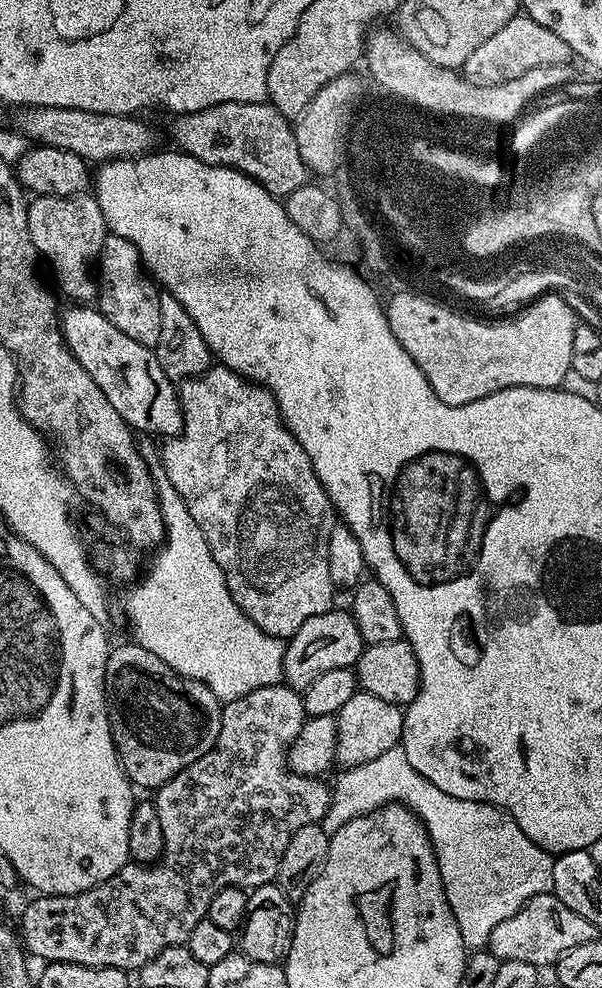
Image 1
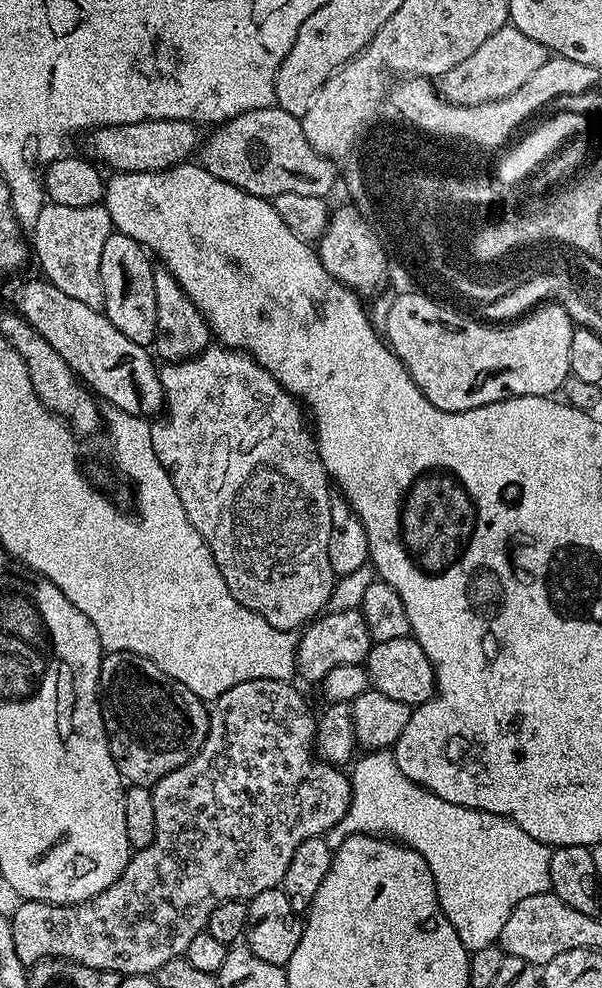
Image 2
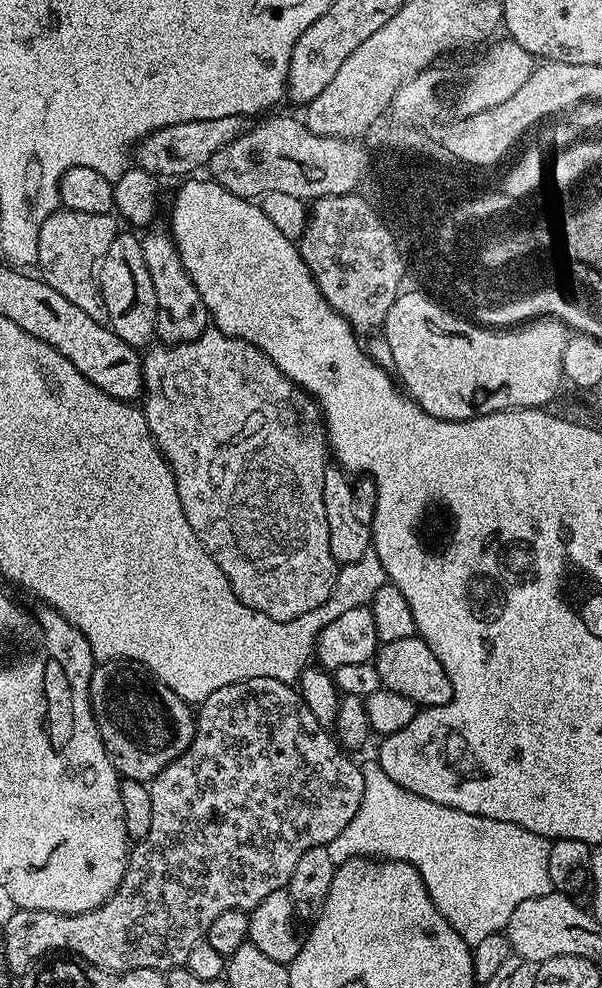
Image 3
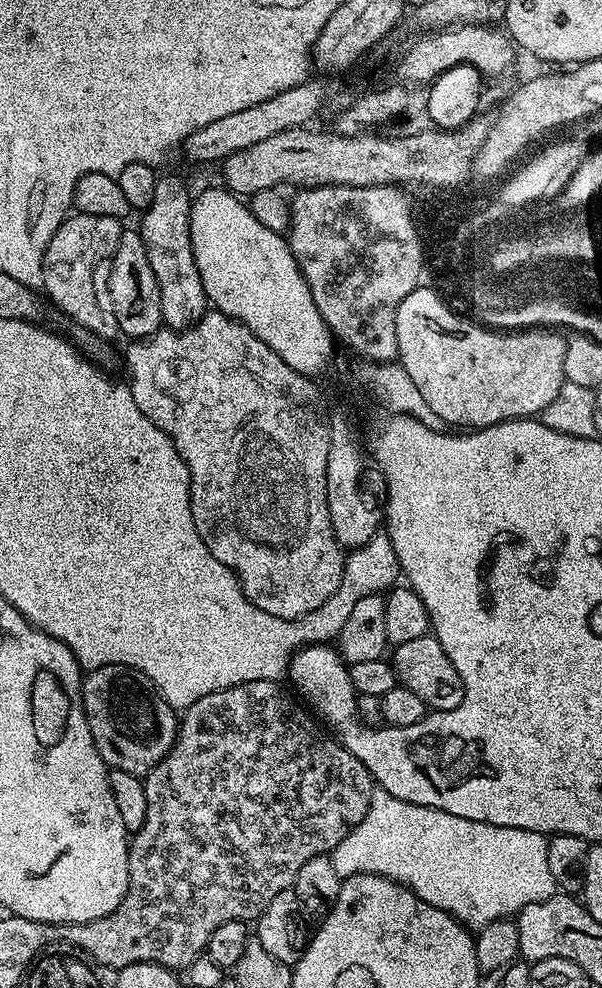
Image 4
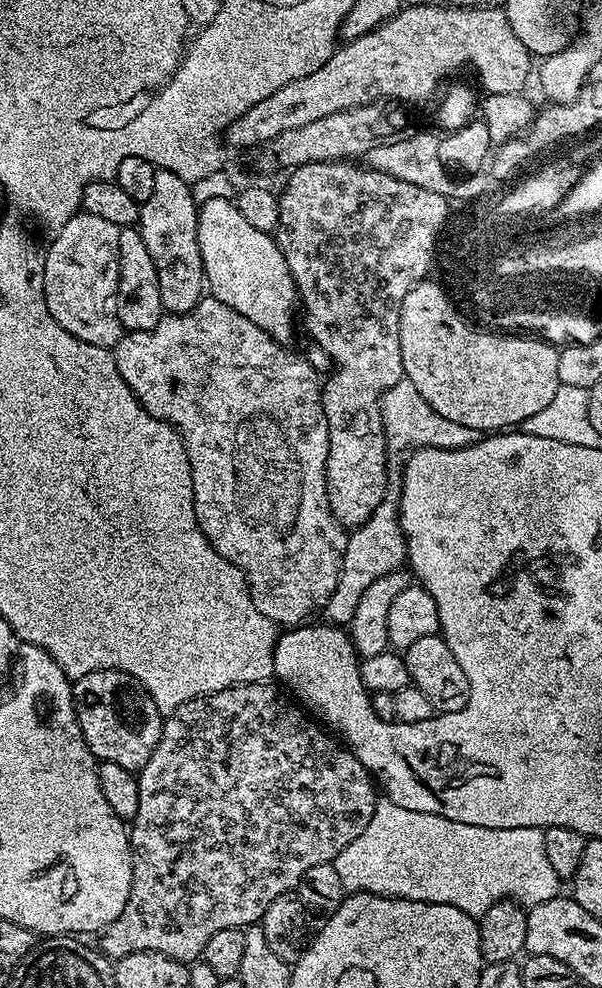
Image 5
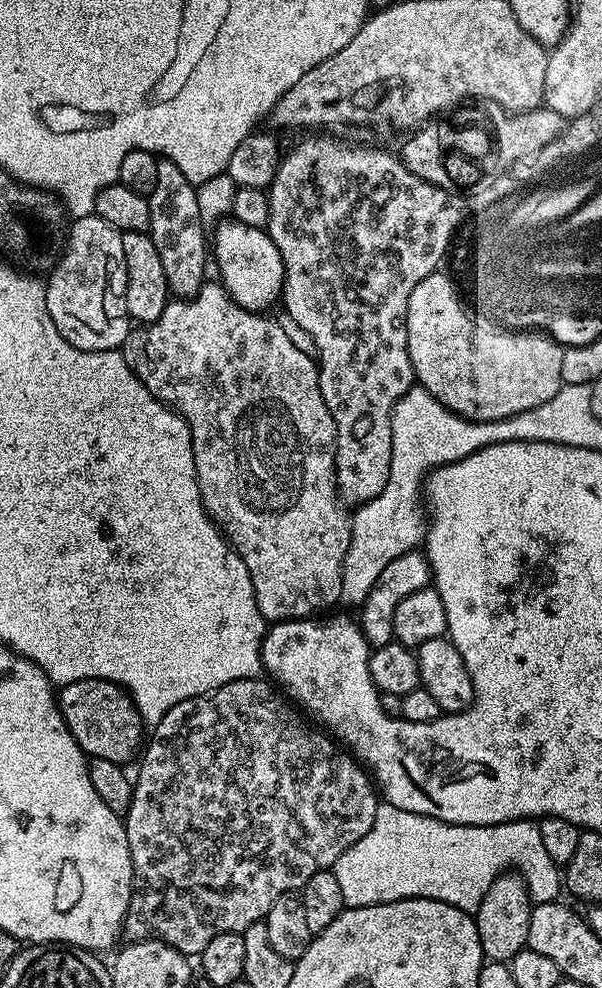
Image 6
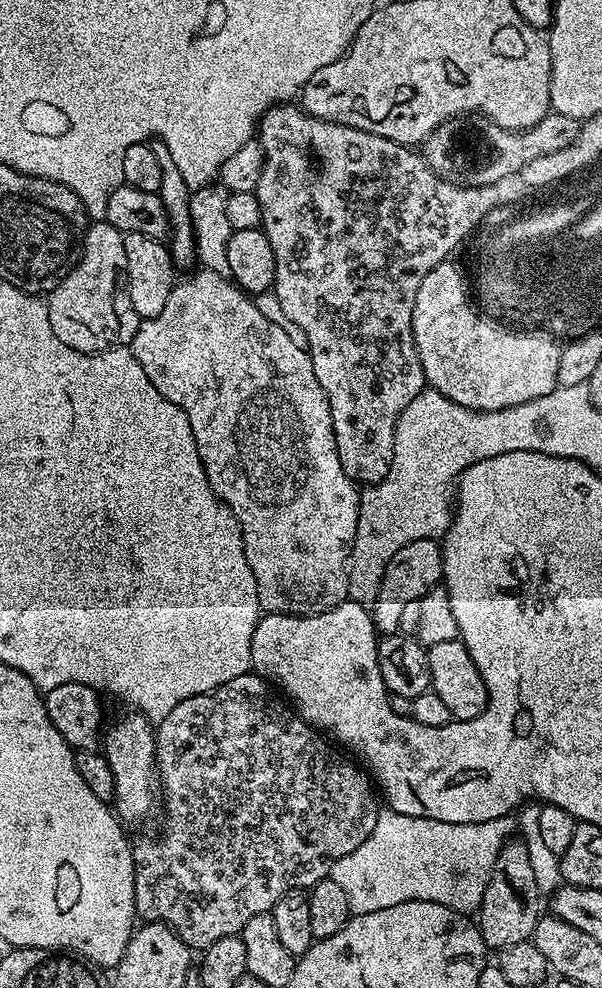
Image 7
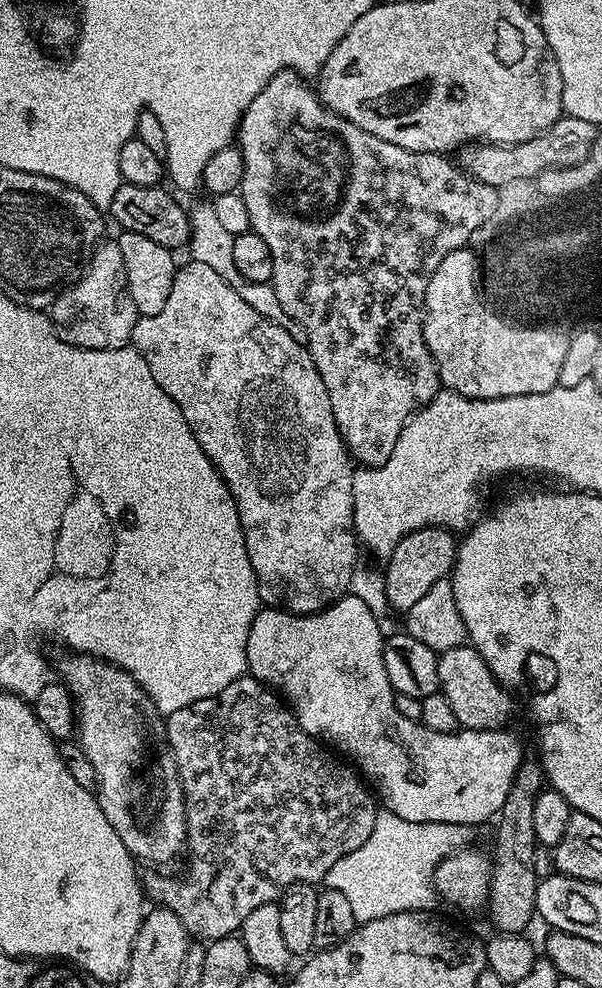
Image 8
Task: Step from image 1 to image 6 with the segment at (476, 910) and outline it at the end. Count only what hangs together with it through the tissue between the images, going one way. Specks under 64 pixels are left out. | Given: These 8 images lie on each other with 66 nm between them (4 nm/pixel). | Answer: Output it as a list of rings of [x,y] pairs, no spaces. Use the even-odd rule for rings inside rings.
[[[387,802],[377,803],[374,826],[370,826],[367,834],[354,842],[350,850],[342,853],[330,870],[334,878],[338,878],[342,898],[349,908],[426,898],[446,902],[458,910],[472,914],[482,902],[486,890],[490,890],[492,883],[509,870],[515,870],[523,876],[533,905],[553,903],[559,897],[556,895],[562,892],[561,865],[556,864],[544,849],[540,826],[535,819],[511,820],[494,826],[447,824],[438,818],[414,814],[410,810],[398,810],[398,806]]]

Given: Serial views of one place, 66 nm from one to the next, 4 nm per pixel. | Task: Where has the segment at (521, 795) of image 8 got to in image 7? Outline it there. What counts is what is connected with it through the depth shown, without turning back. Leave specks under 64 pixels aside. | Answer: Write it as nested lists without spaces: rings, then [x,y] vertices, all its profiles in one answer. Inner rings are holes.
[[[513,838],[498,854],[480,903],[478,927],[484,939],[485,949],[499,950],[506,946],[514,946],[523,940],[531,940],[532,932],[542,915],[540,900],[542,894],[534,882],[534,866],[530,866],[528,847],[523,839]]]

